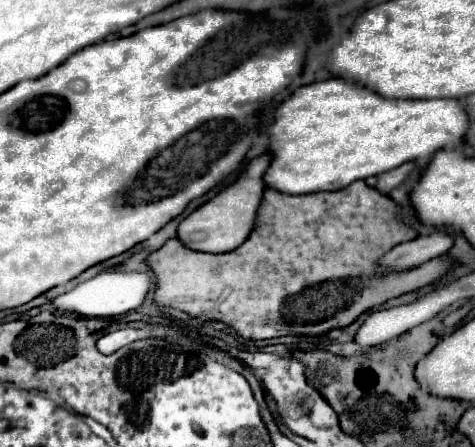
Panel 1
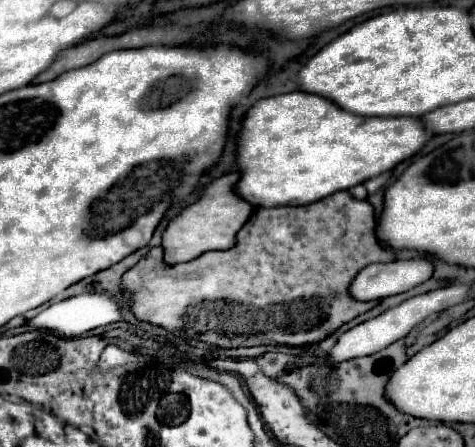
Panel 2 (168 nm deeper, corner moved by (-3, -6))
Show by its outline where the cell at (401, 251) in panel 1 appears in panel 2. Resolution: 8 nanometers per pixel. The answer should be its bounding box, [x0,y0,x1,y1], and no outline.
[349,257,433,301]

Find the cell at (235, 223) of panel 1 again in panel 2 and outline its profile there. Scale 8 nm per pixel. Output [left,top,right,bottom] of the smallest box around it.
[161,173,253,265]

